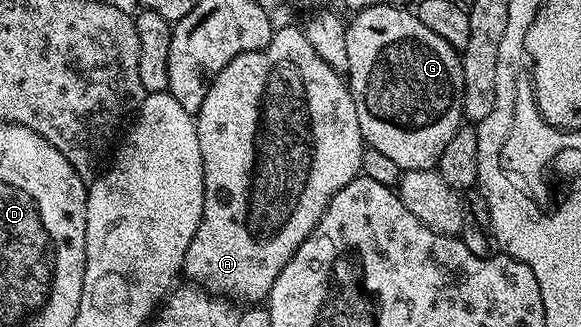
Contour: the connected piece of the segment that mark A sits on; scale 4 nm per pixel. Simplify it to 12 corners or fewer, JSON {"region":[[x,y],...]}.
{"region":[[304,28],[215,75],[184,276],[264,302],[367,146]]}

